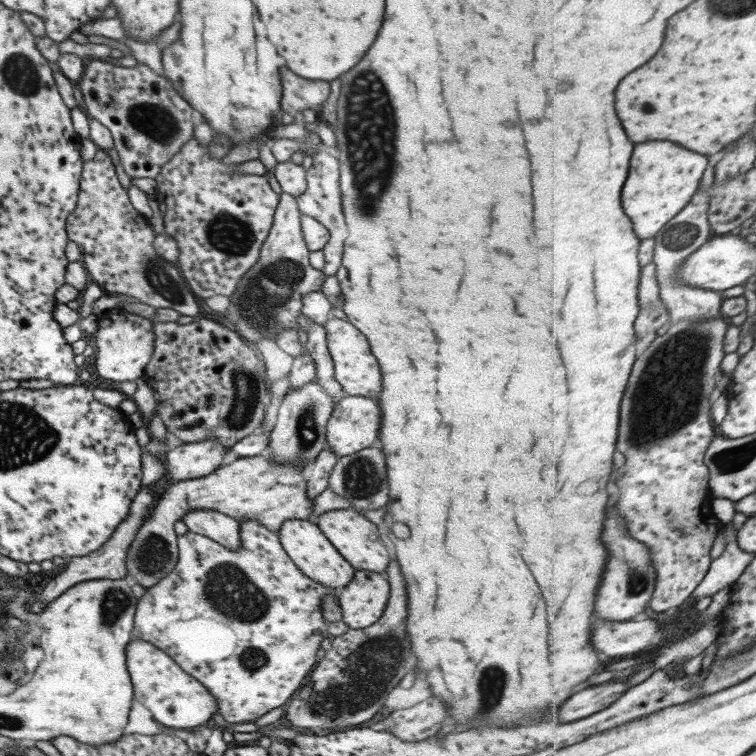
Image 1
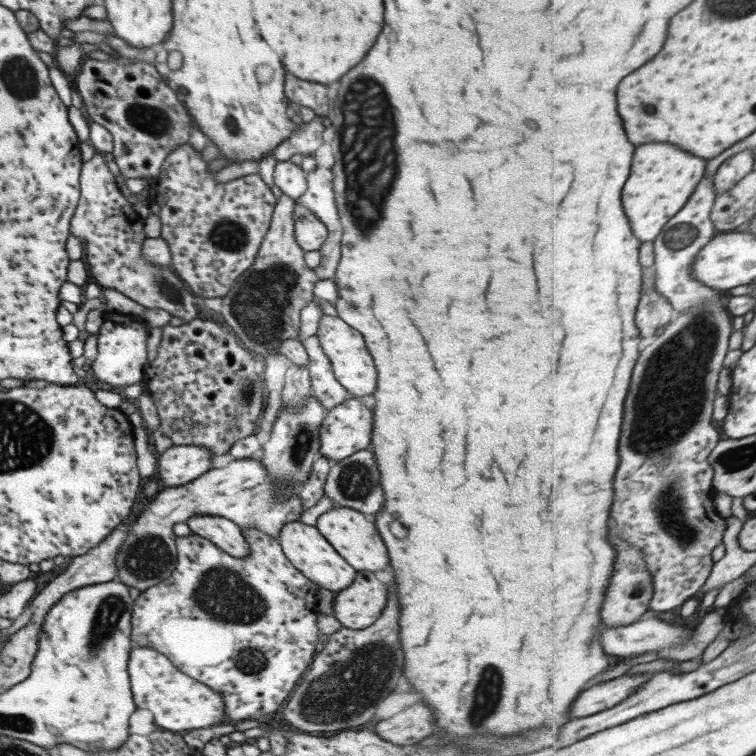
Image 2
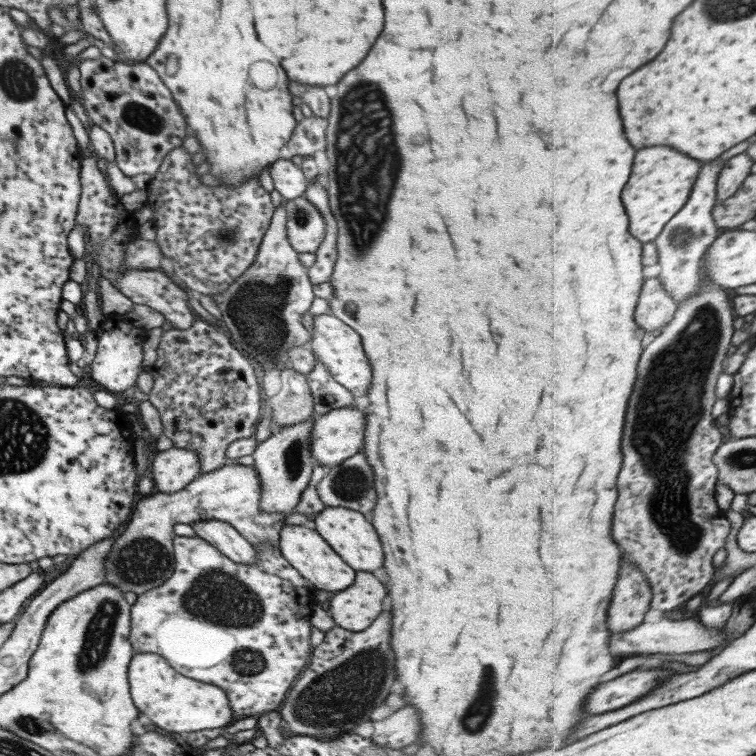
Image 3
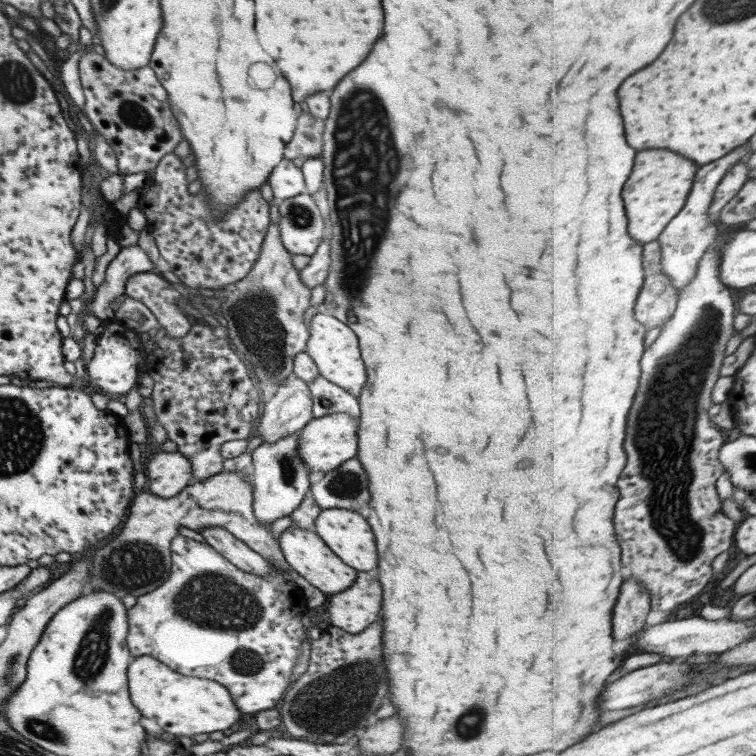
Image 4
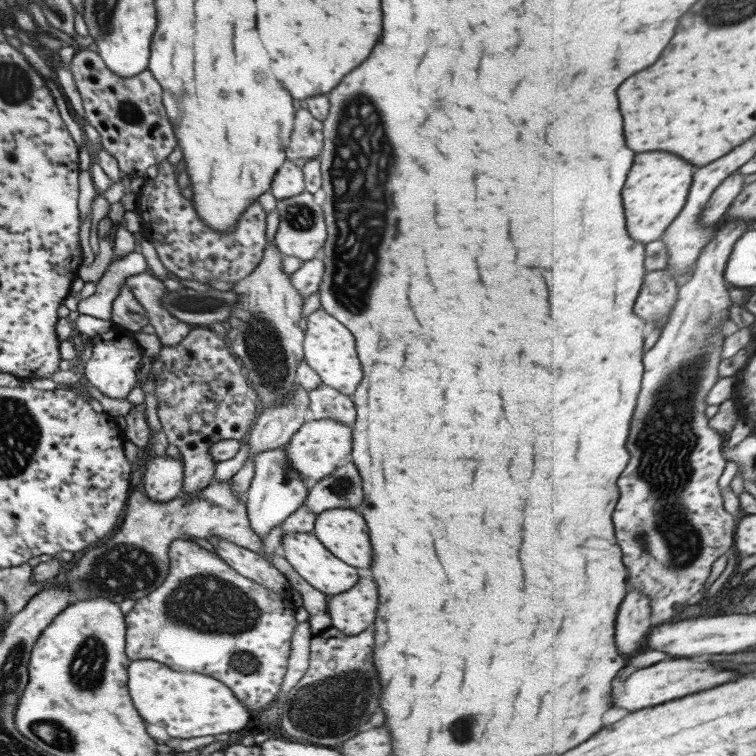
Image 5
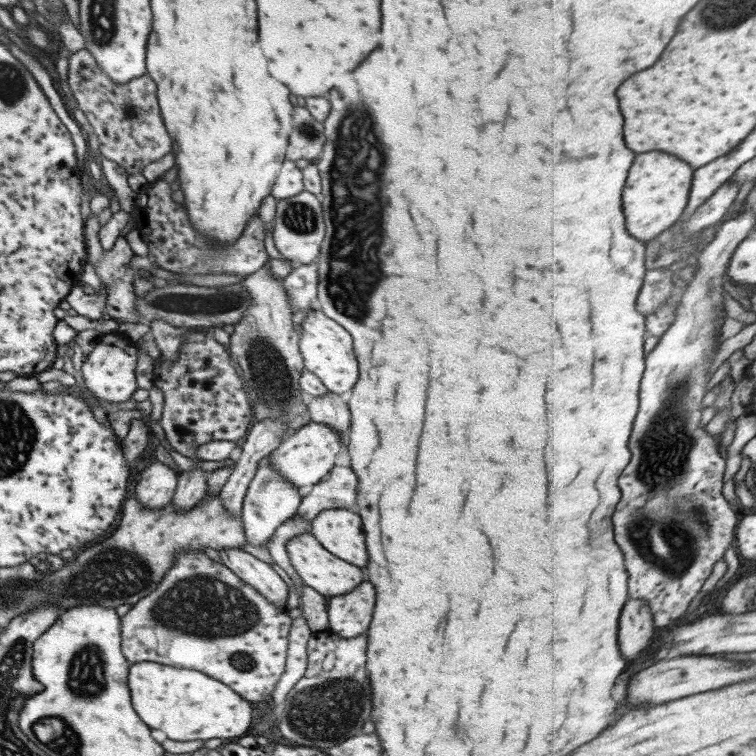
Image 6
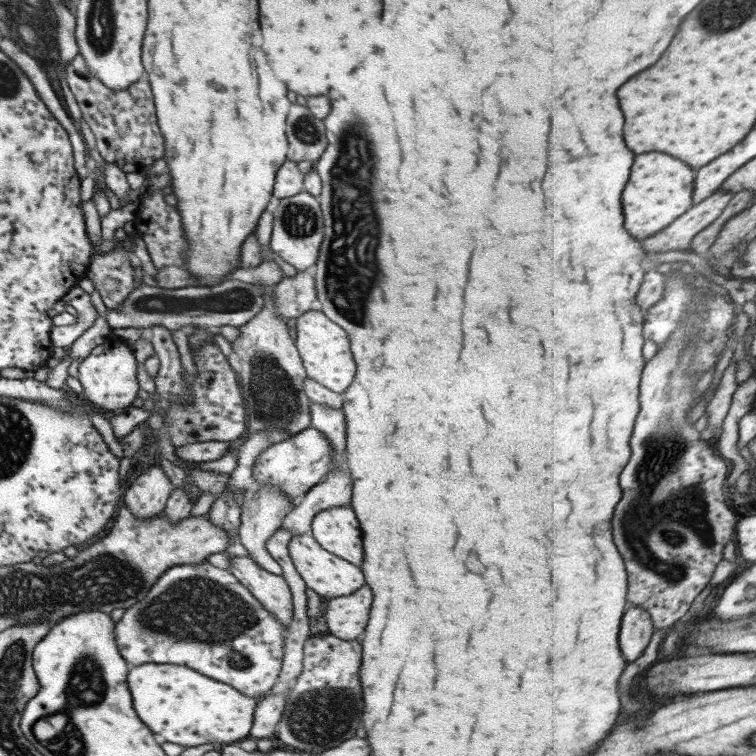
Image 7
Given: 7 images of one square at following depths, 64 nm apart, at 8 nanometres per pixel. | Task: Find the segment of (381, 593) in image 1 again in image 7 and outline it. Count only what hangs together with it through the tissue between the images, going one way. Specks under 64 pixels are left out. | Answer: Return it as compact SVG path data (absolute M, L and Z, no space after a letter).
M363 584L352 594L324 601L323 619L329 634L344 641L359 638L368 621L371 598L369 586Z

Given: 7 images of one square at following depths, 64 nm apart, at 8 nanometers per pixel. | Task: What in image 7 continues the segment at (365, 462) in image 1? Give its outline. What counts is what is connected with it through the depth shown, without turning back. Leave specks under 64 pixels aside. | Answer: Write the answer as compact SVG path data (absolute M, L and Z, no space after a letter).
M330 470L326 476L318 484L315 484L307 493L301 496L301 502L292 506L291 511L283 517L279 529L287 529L293 535L311 534L311 521L321 511L328 510L334 507L345 507L350 504L351 498L351 480L349 474L343 470Z

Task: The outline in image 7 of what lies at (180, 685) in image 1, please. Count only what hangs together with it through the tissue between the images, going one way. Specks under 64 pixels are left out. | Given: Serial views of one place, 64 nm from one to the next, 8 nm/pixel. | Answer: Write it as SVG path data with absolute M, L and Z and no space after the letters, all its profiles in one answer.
M155 663L129 667L126 683L136 715L149 731L163 736L165 742L186 748L214 742L215 748L218 749L249 736L256 707L255 700L237 692L232 686L201 676L185 666L157 666Z

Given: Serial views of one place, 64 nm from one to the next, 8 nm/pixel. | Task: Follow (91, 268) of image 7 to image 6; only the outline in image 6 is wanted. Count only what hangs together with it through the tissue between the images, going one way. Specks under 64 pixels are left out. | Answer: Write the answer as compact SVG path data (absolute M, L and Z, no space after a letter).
M89 214L89 219L84 227L84 239L86 245L86 262L87 266L95 269L97 276L100 278L101 283L108 286L108 295L106 298L104 312L106 312L112 320L117 320L119 323L135 324L142 323L141 316L136 311L134 305L135 294L133 292L133 280L136 280L136 271L129 265L129 260L132 258L133 253L129 244L125 241L124 236L118 236L113 246L109 250L103 250L99 245L99 224L93 215Z

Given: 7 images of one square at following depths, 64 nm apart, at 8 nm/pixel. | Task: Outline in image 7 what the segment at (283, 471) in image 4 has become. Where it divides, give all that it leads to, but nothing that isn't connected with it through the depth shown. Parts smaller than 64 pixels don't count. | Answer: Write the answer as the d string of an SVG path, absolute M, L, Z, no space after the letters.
M250 482L244 489L240 505L239 527L236 530L238 542L248 550L249 555L247 557L251 557L257 562L258 567L271 574L282 576L282 568L269 556L264 544L279 529L283 517L291 511L292 500L286 497L285 494L281 494L277 488L271 488L271 486L265 486L265 484L257 484L257 482Z

